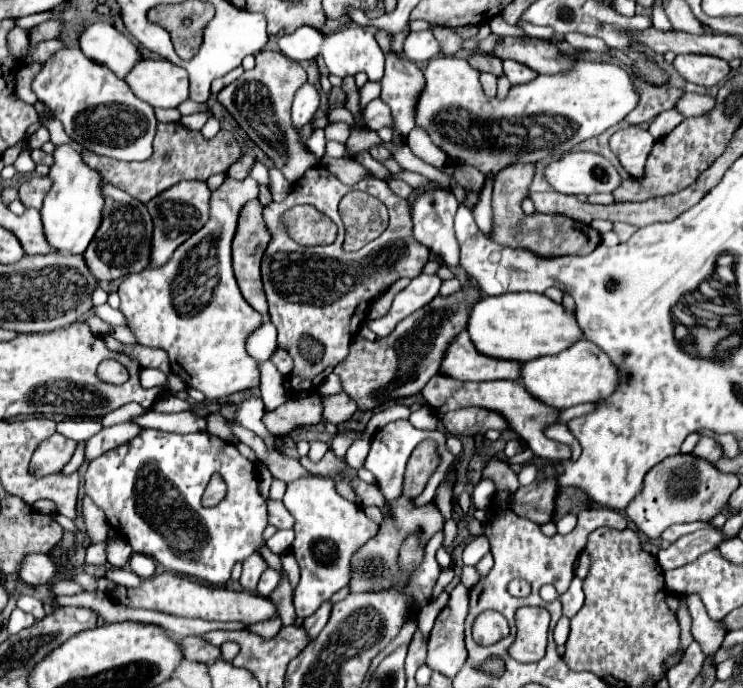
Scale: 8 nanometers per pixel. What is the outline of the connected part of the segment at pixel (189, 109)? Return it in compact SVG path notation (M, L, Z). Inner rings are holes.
M187 100L179 106L179 112L181 114L193 114L193 112L211 112L211 108L207 104L197 104L193 100Z

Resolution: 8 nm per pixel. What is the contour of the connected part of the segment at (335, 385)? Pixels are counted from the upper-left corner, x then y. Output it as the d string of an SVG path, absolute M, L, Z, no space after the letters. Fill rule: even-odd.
M329 374L327 380L317 388L317 392L319 394L337 394L337 392L341 392L341 382L339 382L337 374Z

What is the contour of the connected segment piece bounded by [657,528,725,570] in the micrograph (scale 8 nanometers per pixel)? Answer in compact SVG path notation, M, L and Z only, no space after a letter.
M715 528L699 530L693 534L681 536L669 548L659 550L657 560L663 570L673 570L673 568L679 568L679 566L685 566L685 564L697 560L703 552L719 546L721 540L725 540L721 530L715 530Z

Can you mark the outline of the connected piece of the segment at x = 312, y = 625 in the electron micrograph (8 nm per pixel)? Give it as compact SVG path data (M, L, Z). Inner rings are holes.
M323 602L323 604L317 608L315 614L311 614L309 618L305 618L303 626L307 628L307 632L309 632L311 638L315 638L315 636L325 628L331 610L333 610L333 602Z

